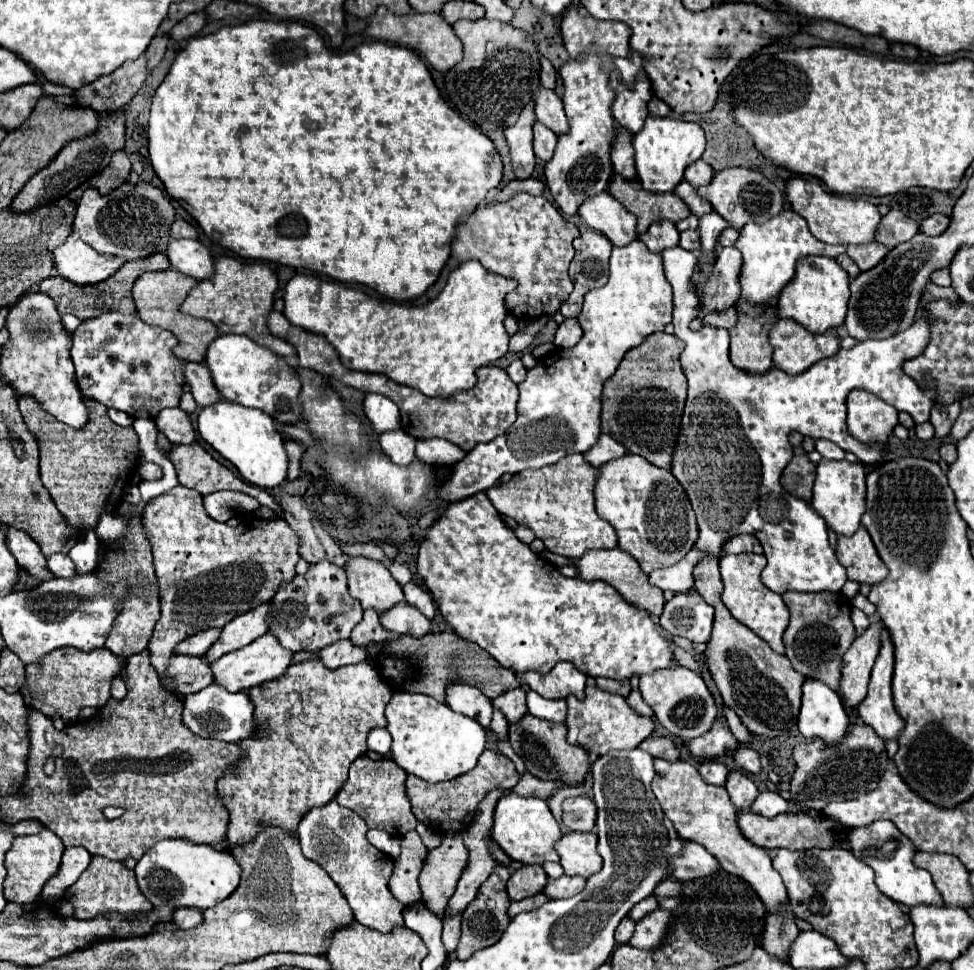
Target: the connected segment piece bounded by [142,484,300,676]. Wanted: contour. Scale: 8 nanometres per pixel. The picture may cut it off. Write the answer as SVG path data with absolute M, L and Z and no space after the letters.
M178 484L146 504L142 524L152 544L156 576L162 586L162 616L148 644L150 662L160 676L178 642L200 630L222 628L238 614L270 602L280 584L296 576L298 536L294 536L284 518L250 518L230 528L208 516L196 490Z

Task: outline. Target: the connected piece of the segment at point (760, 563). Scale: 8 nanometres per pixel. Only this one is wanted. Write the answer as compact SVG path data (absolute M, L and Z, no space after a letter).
M726 554L720 560L720 576L724 582L722 602L738 622L742 622L752 632L756 632L764 642L770 644L774 652L784 654L782 634L788 626L788 608L782 602L782 596L774 594L760 582L760 574L764 566L766 566L766 558L758 554Z

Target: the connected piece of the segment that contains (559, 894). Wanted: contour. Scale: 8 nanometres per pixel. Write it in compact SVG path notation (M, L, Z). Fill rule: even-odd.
M560 876L558 880L550 880L544 888L544 894L550 898L570 898L578 892L582 892L586 886L586 880L582 876Z

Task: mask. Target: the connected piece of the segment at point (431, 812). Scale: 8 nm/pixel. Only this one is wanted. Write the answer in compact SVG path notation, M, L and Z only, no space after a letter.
M484 750L474 770L470 770L468 774L462 774L460 778L454 778L450 782L430 784L430 782L424 782L416 776L408 776L406 796L412 804L412 812L418 818L418 822L426 824L430 830L434 830L434 832L450 832L450 830L464 832L474 820L476 804L480 804L480 800L490 790L494 790L494 788L512 790L518 780L520 780L520 774L516 772L514 762L510 758L496 754L492 750Z

